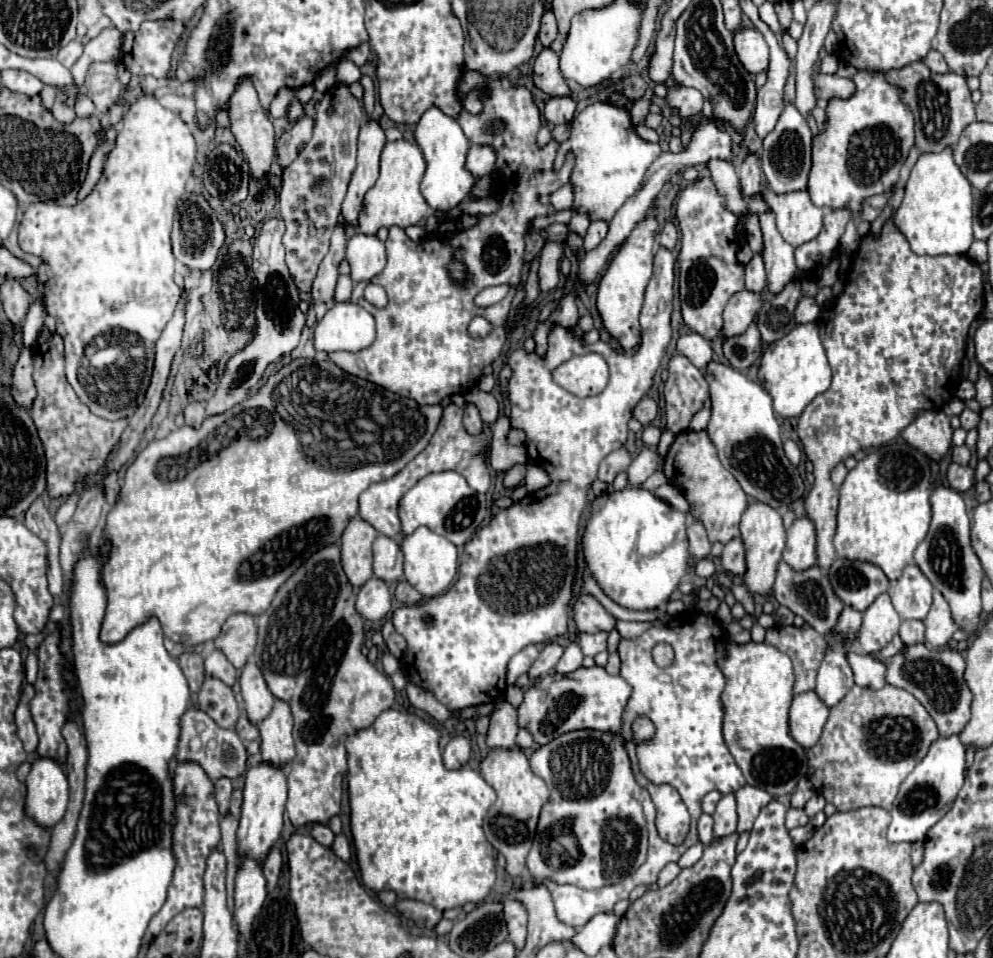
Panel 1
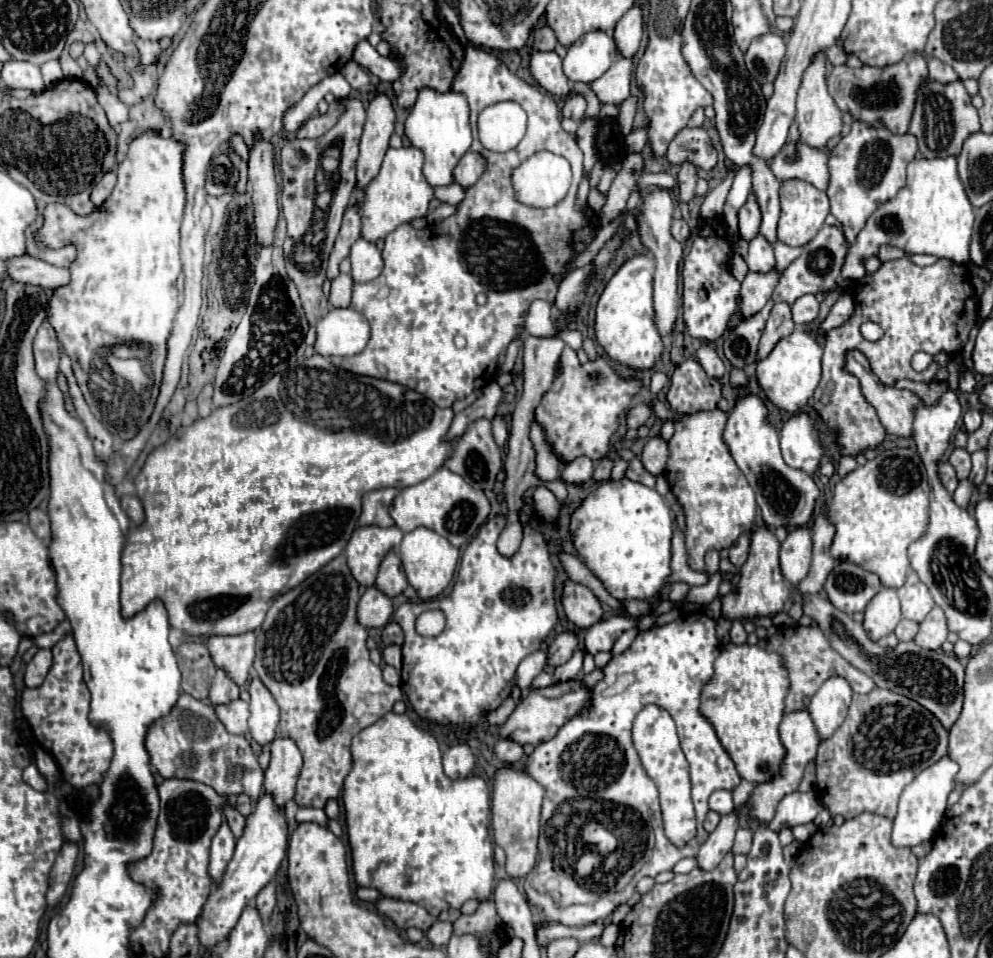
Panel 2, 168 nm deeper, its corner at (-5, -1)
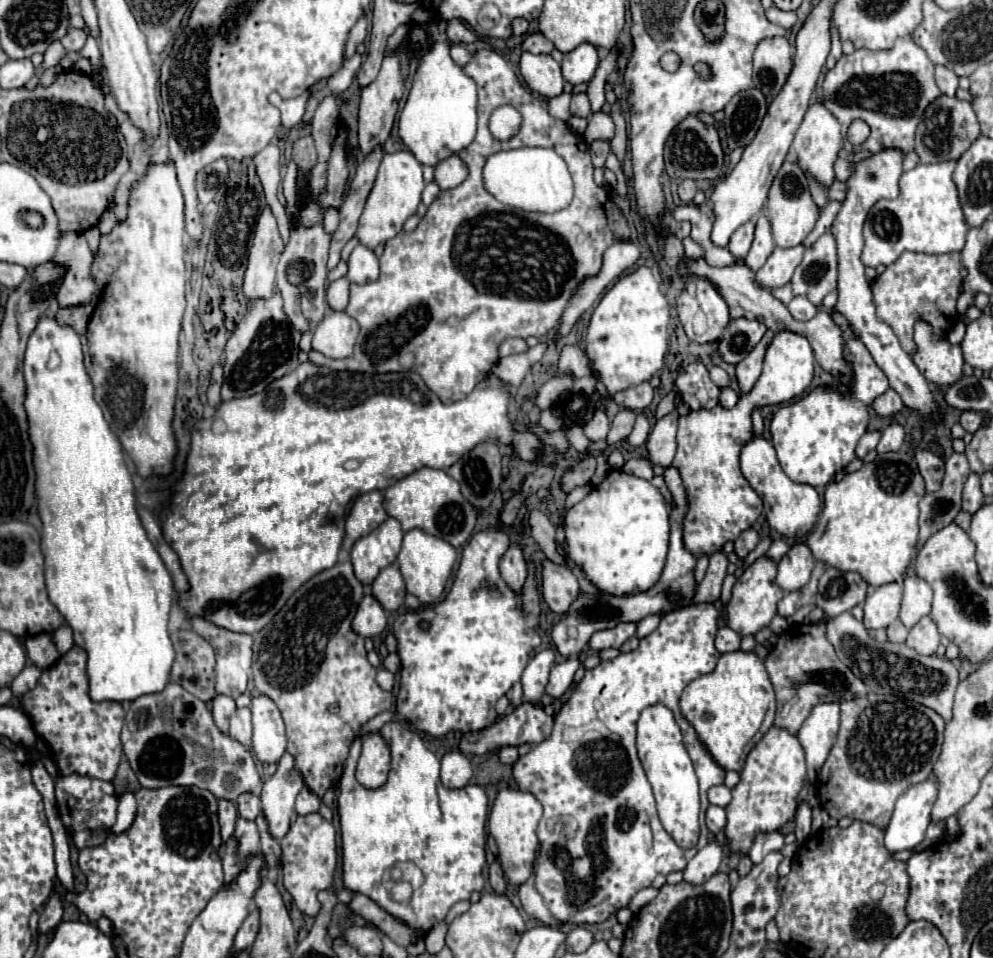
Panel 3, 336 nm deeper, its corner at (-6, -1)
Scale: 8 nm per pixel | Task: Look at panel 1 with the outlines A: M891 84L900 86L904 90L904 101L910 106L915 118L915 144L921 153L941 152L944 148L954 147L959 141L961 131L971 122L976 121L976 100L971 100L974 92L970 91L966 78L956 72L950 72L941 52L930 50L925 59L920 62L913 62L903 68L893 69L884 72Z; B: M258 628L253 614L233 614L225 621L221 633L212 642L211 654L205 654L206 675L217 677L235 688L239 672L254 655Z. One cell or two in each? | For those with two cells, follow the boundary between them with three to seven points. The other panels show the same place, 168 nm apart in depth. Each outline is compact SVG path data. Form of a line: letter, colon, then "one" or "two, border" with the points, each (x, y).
A: two, border (921, 61), (933, 72), (945, 73), (948, 71)
B: two, border (213, 648), (218, 648), (226, 659), (239, 671)

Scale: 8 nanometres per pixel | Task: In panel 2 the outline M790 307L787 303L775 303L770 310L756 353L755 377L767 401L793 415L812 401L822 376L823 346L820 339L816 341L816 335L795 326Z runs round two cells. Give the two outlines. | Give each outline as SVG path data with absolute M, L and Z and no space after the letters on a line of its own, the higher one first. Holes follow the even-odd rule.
M787 303L773 305L759 341L756 362L765 359L782 337L787 337L795 331L796 326L792 321L790 307Z
M796 327L793 333L782 337L776 343L765 359L758 362L755 376L758 385L767 401L780 411L788 412L790 415L797 414L812 401L814 390L822 376L823 346L820 339L819 341L816 339L818 339L816 335L807 333L802 327Z

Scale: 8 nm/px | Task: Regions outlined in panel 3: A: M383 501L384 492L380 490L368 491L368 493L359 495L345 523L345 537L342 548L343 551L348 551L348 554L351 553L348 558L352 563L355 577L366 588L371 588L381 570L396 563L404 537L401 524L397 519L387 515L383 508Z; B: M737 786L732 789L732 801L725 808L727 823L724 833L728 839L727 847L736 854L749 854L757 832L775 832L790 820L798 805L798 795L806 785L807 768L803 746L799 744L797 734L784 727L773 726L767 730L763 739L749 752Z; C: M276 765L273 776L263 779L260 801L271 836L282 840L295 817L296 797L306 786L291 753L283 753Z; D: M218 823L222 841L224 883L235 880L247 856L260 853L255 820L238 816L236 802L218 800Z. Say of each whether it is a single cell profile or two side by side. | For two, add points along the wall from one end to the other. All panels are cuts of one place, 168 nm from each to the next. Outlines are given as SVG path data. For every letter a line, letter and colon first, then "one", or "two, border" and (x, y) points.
A: two, border (388, 516), (366, 535), (360, 536), (348, 548), (348, 551)
B: one
C: one
D: two, border (238, 816), (235, 821), (234, 830), (230, 837), (222, 844)

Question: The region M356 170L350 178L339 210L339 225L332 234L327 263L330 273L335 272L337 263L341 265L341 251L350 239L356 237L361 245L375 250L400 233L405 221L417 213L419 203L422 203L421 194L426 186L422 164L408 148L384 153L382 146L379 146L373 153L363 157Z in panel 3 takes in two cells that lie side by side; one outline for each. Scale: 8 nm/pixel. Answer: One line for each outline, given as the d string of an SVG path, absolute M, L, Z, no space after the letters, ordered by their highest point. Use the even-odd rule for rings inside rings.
M382 146L375 149L373 153L363 157L354 175L351 176L348 183L348 190L344 196L343 204L340 207L340 221L336 231L332 234L330 243L327 269L330 273L335 272L337 263L341 265L341 251L343 246L350 239L356 237L356 231L359 226L359 219L365 208L365 202L379 170L383 158Z
M403 147L395 153L384 153L375 183L359 219L356 238L361 245L375 250L400 233L405 221L417 213L419 203L422 203L421 194L425 186L422 164L415 159L415 155L408 148Z

